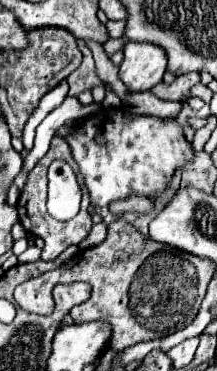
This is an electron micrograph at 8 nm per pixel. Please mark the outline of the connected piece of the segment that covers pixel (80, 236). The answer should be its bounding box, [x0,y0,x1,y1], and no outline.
[16,134,92,260]

